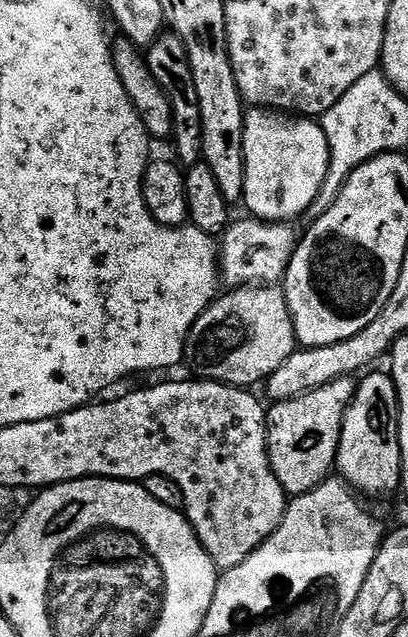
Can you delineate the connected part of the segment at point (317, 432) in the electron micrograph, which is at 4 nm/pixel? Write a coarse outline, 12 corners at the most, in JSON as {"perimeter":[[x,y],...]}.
{"perimeter":[[350,375],[267,412],[267,452],[288,496],[332,474]]}

